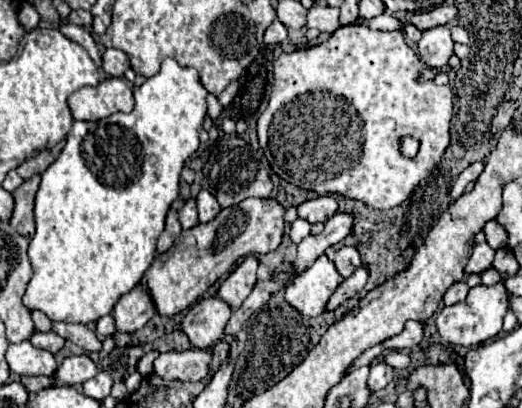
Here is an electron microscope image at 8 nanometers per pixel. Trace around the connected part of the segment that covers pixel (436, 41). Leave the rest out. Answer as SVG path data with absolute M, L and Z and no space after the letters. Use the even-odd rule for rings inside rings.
M434 26L424 30L422 40L418 42L418 56L430 68L448 66L448 58L452 56L452 38L448 26Z

